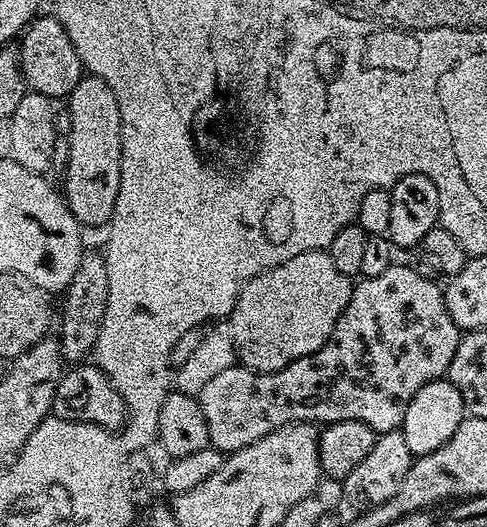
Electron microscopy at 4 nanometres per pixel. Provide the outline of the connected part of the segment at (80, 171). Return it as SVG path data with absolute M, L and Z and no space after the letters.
M84 76L80 79L76 88L72 88L72 92L68 96L69 102L68 113L71 118L71 132L68 137L70 150L67 149L64 154L67 158L67 166L64 171L64 177L66 177L64 197L70 206L72 216L76 216L76 220L83 227L105 227L110 221L116 204L116 196L120 192L120 164L122 163L120 108L116 104L116 96L112 92L112 88L108 88L108 84L104 84L104 80L93 76Z

